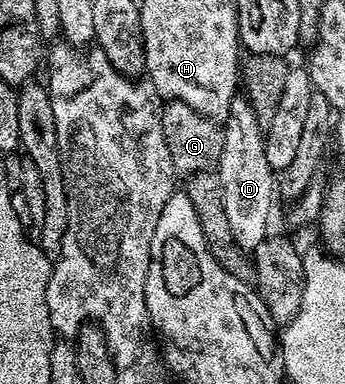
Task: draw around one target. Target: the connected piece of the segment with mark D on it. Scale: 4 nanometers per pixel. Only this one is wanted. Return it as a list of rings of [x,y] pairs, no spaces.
[[[236,97],[230,106],[230,115],[224,123],[224,153],[216,173],[221,179],[222,200],[229,229],[239,248],[252,253],[267,238],[268,221],[276,199],[276,173],[268,163],[265,134],[254,107],[242,97]]]

